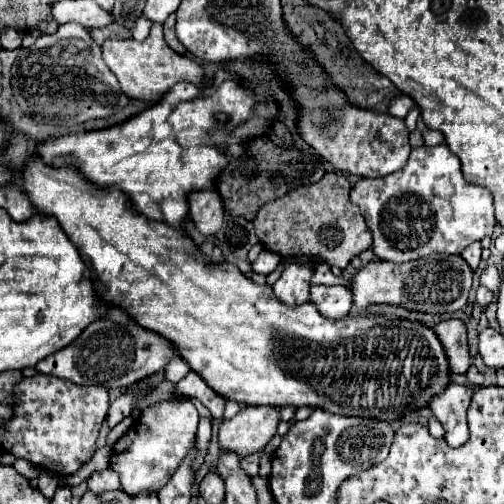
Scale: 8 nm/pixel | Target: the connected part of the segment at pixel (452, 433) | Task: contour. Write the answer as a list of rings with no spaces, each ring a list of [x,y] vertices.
[[[450,381],[444,391],[432,397],[428,403],[430,411],[440,417],[440,423],[444,425],[444,439],[450,441],[452,447],[460,447],[466,443],[468,437],[468,423],[466,423],[466,411],[472,401],[472,387],[460,385],[456,381]]]

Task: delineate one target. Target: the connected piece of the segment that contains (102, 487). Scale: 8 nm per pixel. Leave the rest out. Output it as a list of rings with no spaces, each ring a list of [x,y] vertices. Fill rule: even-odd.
[[[104,469],[104,471],[96,471],[90,479],[88,479],[88,489],[102,493],[102,491],[120,491],[120,481],[118,481],[118,473],[114,469]]]

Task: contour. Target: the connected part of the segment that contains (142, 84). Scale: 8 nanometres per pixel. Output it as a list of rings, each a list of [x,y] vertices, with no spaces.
[[[154,23],[148,37],[140,43],[134,39],[128,41],[106,41],[102,45],[104,51],[104,61],[110,67],[110,71],[118,77],[122,91],[130,99],[142,99],[142,101],[158,101],[158,83],[178,83],[178,81],[188,81],[198,87],[202,87],[204,79],[204,69],[200,63],[186,55],[178,55],[172,51],[162,33],[162,25]]]

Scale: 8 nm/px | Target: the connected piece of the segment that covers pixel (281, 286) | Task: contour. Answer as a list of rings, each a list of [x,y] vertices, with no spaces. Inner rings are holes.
[[[288,265],[280,279],[274,283],[276,297],[286,305],[302,305],[308,301],[308,289],[310,289],[310,277],[312,277],[312,265]]]

